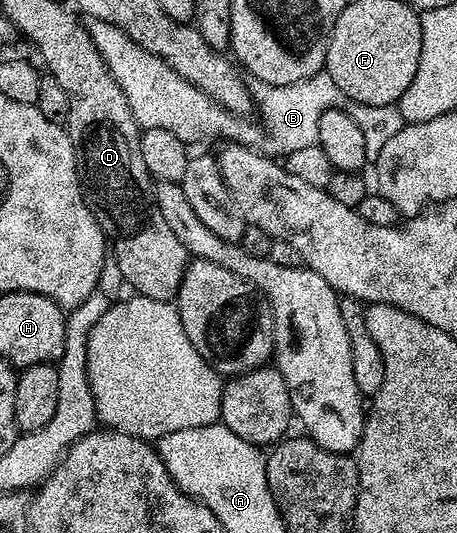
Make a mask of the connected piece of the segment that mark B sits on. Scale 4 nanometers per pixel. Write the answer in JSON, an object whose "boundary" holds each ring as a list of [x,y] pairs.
{"boundary":[[[91,19],[89,23],[93,45],[101,53],[109,73],[121,85],[125,93],[125,101],[129,101],[129,109],[133,109],[135,122],[143,129],[169,129],[185,144],[194,145],[202,139],[223,139],[232,143],[240,143],[242,147],[253,147],[260,153],[272,157],[282,156],[293,149],[305,149],[305,145],[319,142],[317,125],[321,125],[321,115],[330,107],[342,107],[357,125],[361,125],[361,133],[365,137],[365,149],[368,160],[375,160],[385,149],[391,138],[397,137],[405,126],[398,106],[365,105],[345,98],[341,89],[337,89],[337,81],[326,73],[314,75],[312,79],[297,81],[293,85],[269,85],[256,82],[253,87],[253,103],[263,118],[262,131],[255,123],[249,122],[242,115],[234,115],[217,101],[213,101],[201,89],[194,87],[181,73],[177,73],[161,57],[141,49],[137,41],[129,33],[125,33],[117,25],[111,25],[100,19]]]}

